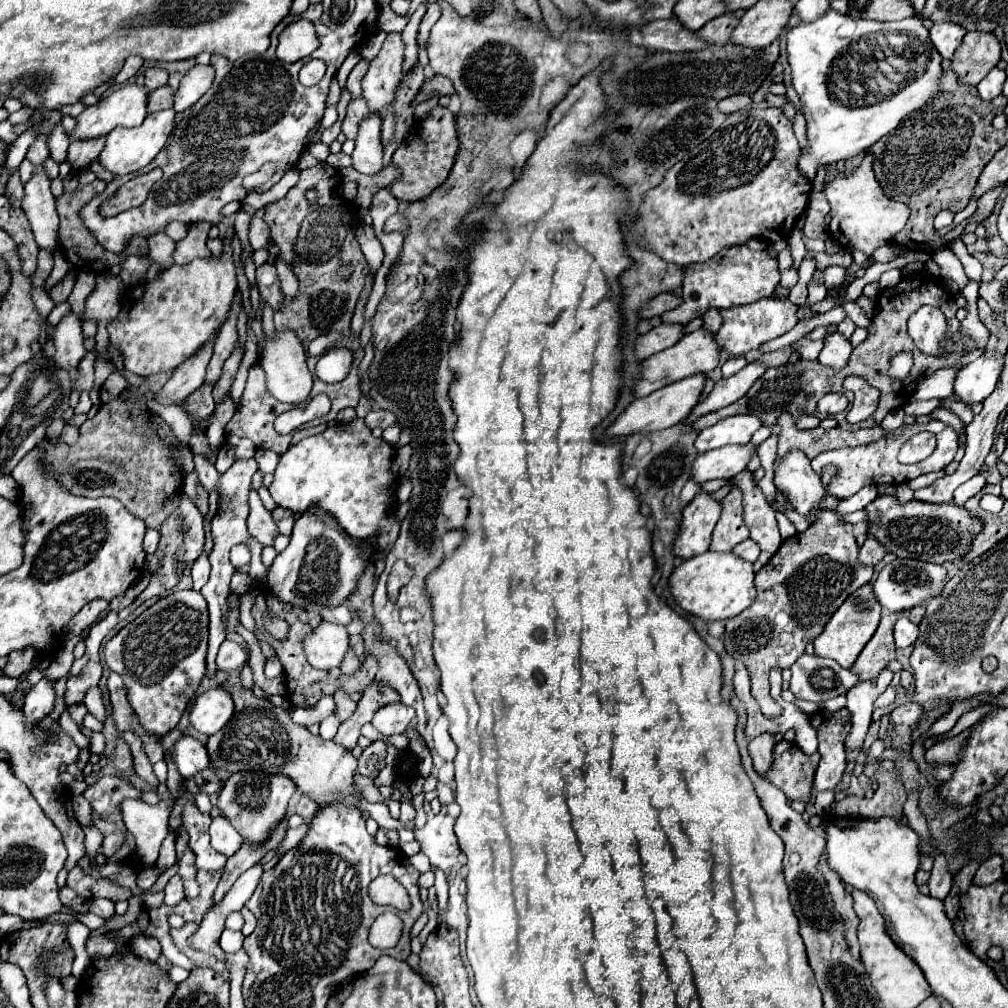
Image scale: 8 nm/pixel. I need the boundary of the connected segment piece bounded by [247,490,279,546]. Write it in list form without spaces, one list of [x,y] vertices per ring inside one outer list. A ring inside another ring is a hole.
[[[251,490],[249,494],[249,518],[247,518],[247,526],[249,526],[249,534],[253,538],[257,538],[263,546],[273,546],[275,536],[279,534],[271,512],[263,506],[263,502],[259,500],[257,492]]]

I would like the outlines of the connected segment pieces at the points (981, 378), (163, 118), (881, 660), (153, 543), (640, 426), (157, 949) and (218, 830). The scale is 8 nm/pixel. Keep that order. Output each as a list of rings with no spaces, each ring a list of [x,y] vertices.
[[[981,356],[961,368],[955,378],[955,396],[965,404],[973,406],[983,402],[997,386],[999,374],[1003,368],[1001,358],[987,358]]]
[[[163,110],[163,112],[153,112],[149,114],[141,126],[135,128],[115,128],[107,134],[107,142],[105,148],[99,154],[99,164],[109,170],[111,174],[129,174],[129,172],[137,172],[141,168],[145,168],[157,154],[159,150],[165,146],[167,136],[173,130],[173,118],[175,118],[175,110]]]
[[[883,614],[877,628],[879,636],[873,636],[867,642],[867,646],[851,666],[851,672],[859,676],[859,682],[875,680],[877,674],[895,658],[895,642],[891,638],[891,626],[895,624],[895,618],[899,618],[899,614]]]
[[[147,528],[143,540],[143,549],[147,554],[153,554],[153,552],[155,552],[155,548],[157,548],[157,540],[159,540],[159,531],[153,530],[153,528]]]
[[[695,374],[695,376],[689,376],[689,378],[679,380],[675,384],[669,384],[665,388],[659,388],[651,396],[633,400],[623,410],[623,414],[619,414],[619,418],[607,428],[607,436],[629,436],[629,434],[635,434],[635,432],[655,432],[655,430],[671,428],[671,426],[683,422],[683,418],[699,402],[703,386],[705,386],[705,374]]]
[[[143,934],[131,938],[131,950],[133,950],[137,956],[143,956],[143,958],[147,958],[147,960],[151,960],[151,962],[155,962],[155,960],[161,956],[161,946],[159,946],[159,942],[157,942],[155,938],[143,936]]]
[[[215,816],[211,822],[211,846],[227,858],[241,848],[239,832],[223,816]]]

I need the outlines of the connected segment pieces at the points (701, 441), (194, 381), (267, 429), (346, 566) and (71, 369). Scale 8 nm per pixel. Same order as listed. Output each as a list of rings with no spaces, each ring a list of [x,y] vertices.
[[[751,414],[729,416],[721,422],[717,422],[715,426],[701,430],[695,440],[695,448],[699,452],[707,452],[707,450],[715,450],[715,448],[721,448],[727,444],[747,444],[759,426],[761,426],[759,418],[755,418]]]
[[[213,340],[207,342],[207,346],[197,354],[197,358],[189,358],[183,366],[179,366],[161,388],[161,392],[155,396],[157,402],[169,406],[175,402],[183,402],[189,394],[193,394],[205,382],[205,370],[211,360],[211,350]]]
[[[249,368],[249,378],[247,378],[247,384],[245,384],[245,392],[243,392],[243,398],[241,398],[241,406],[239,410],[233,414],[231,422],[227,424],[225,428],[225,434],[235,434],[235,436],[241,436],[241,438],[251,438],[255,442],[257,448],[263,448],[263,450],[273,450],[277,454],[285,454],[289,444],[291,444],[291,438],[293,434],[289,436],[281,436],[275,432],[273,428],[273,422],[275,418],[285,410],[285,404],[281,404],[275,396],[269,394],[265,382],[261,382],[261,378],[253,378],[251,374],[251,368]]]
[[[311,506],[295,522],[289,546],[277,554],[269,568],[267,584],[269,590],[283,602],[303,608],[307,612],[321,614],[323,608],[333,608],[345,604],[349,594],[357,586],[357,578],[367,568],[369,556],[373,554],[373,544],[363,542],[363,550],[355,544],[335,522],[335,518],[323,508]]]
[[[71,312],[61,318],[53,332],[53,344],[57,348],[55,362],[63,366],[63,370],[67,370],[71,374],[71,380],[75,382],[79,360],[85,356],[81,318],[77,314]]]

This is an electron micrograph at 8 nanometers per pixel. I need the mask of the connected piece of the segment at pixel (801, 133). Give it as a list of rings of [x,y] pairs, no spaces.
[[[797,110],[797,114],[795,114],[795,120],[793,120],[793,130],[795,130],[795,136],[797,136],[799,144],[803,146],[803,142],[805,142],[805,118],[803,118],[801,110]]]

